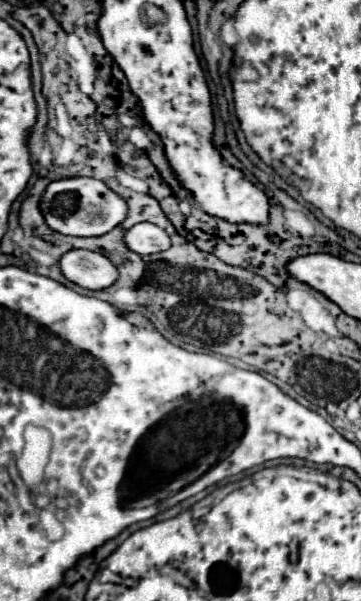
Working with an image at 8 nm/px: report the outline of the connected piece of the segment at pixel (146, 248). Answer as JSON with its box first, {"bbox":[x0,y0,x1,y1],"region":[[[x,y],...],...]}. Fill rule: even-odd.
{"bbox":[123,222,171,254],"region":[[[141,222],[129,228],[123,234],[123,242],[131,252],[137,252],[137,254],[157,254],[171,246],[171,240],[165,234],[165,230],[149,222]]]}

